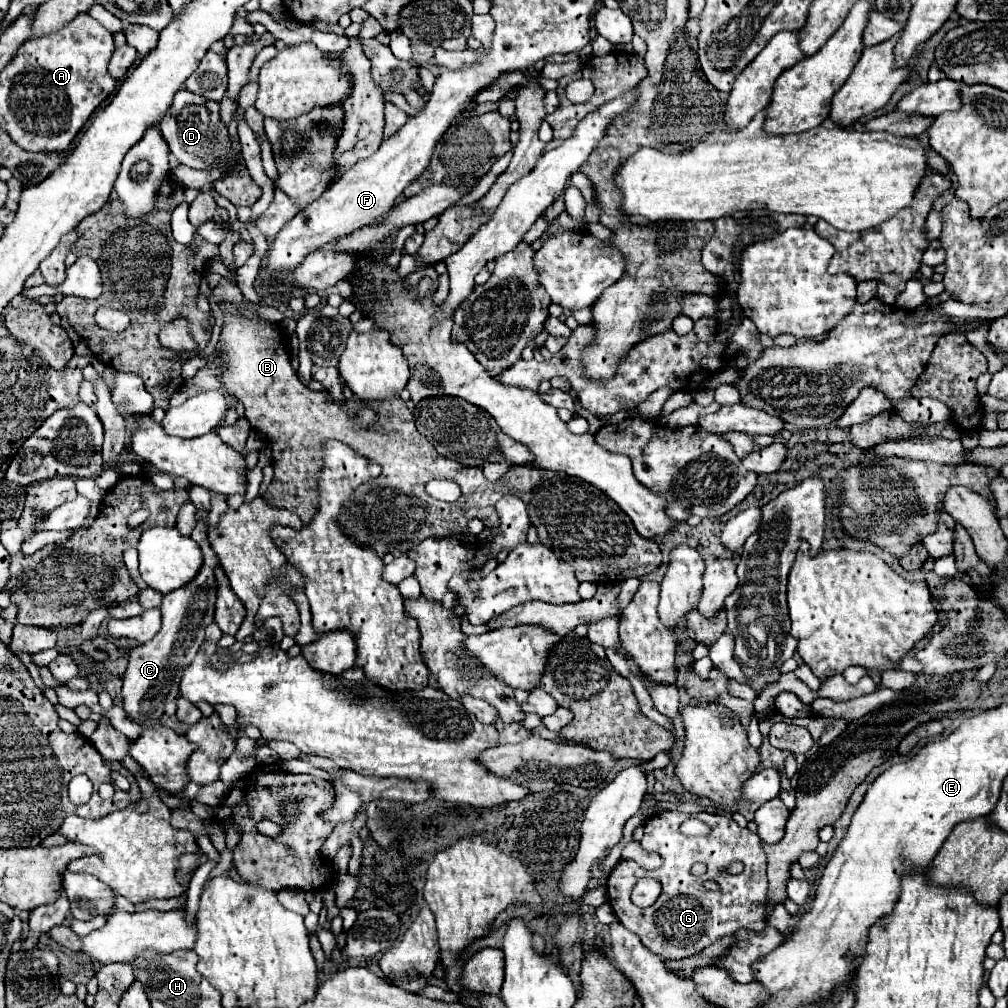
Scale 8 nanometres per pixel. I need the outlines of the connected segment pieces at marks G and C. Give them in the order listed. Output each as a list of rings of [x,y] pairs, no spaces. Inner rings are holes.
[[[665,810],[651,816],[645,822],[645,834],[641,840],[643,850],[659,852],[663,866],[657,870],[643,870],[633,860],[621,860],[607,878],[607,900],[619,918],[619,922],[633,934],[637,934],[645,948],[663,960],[679,960],[701,952],[715,940],[731,936],[737,928],[765,930],[767,926],[767,856],[761,848],[761,840],[755,832],[741,828],[733,818],[697,812],[683,814],[677,810]],[[687,818],[699,818],[711,826],[709,836],[683,836],[681,822]],[[695,862],[705,862],[707,872],[693,876],[689,870]],[[731,862],[743,862],[745,870],[737,876],[721,874]],[[639,878],[655,878],[663,890],[651,908],[637,908],[629,894]]]
[[[199,520],[191,538],[201,546],[205,562],[187,586],[169,592],[163,596],[161,604],[161,620],[163,626],[155,634],[153,640],[133,648],[129,652],[129,666],[123,676],[123,708],[125,718],[133,722],[153,722],[163,716],[165,702],[171,702],[179,696],[179,684],[181,684],[181,672],[177,668],[185,668],[185,664],[193,662],[193,656],[197,654],[199,646],[205,640],[205,628],[213,622],[215,612],[215,596],[217,596],[217,584],[213,568],[219,564],[209,540],[207,540],[207,522]]]

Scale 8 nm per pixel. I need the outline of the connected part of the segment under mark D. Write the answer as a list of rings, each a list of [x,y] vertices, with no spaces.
[[[185,88],[175,94],[169,112],[165,112],[165,116],[161,116],[159,120],[159,128],[169,144],[173,158],[179,164],[191,168],[207,170],[219,160],[219,156],[227,154],[231,148],[227,126],[219,118],[219,104],[213,100],[205,100],[203,96],[197,96]]]

